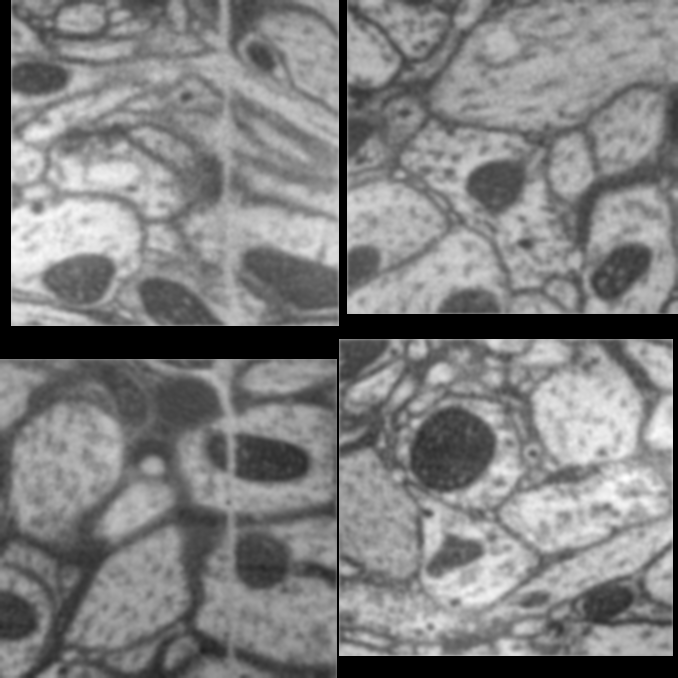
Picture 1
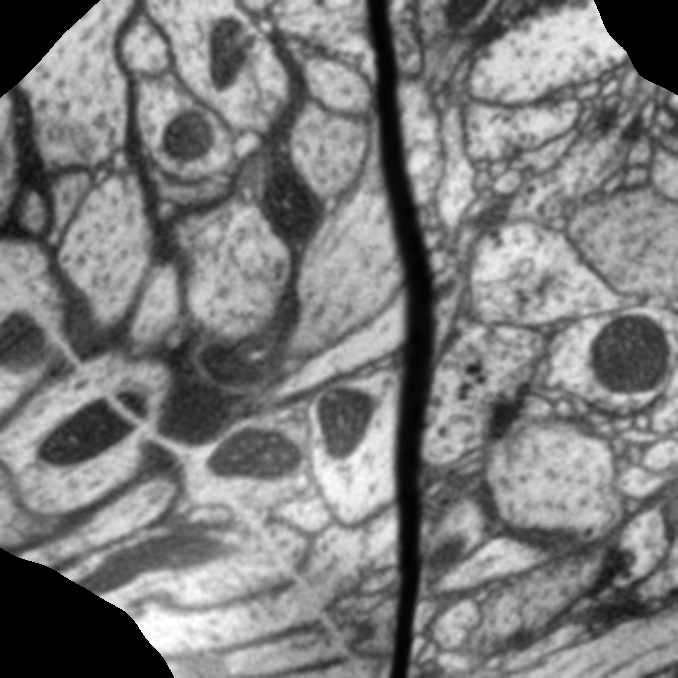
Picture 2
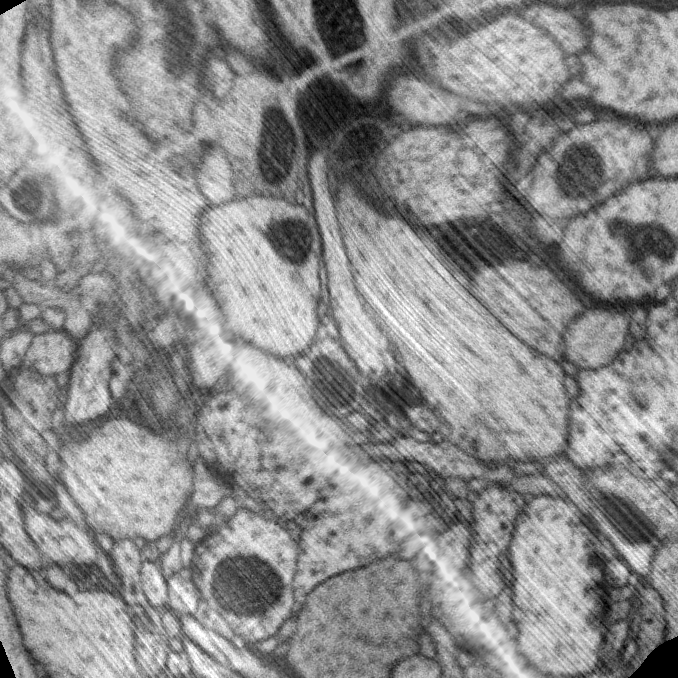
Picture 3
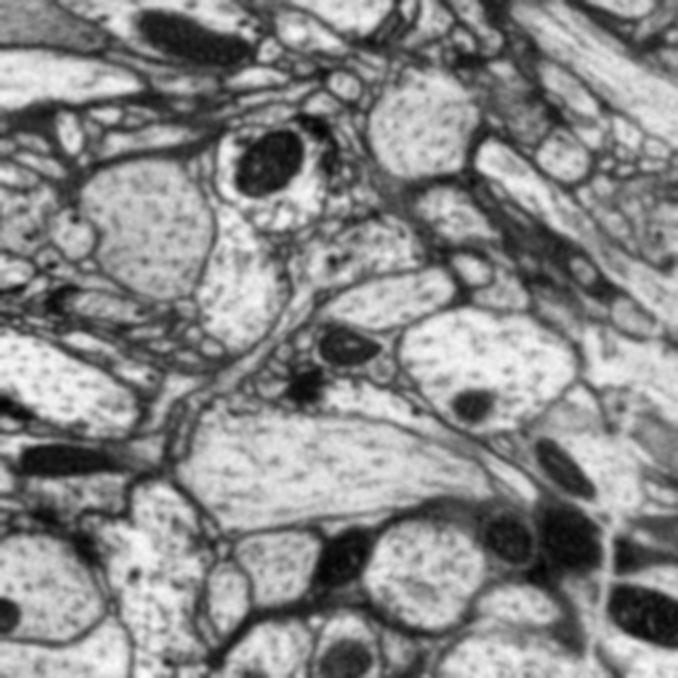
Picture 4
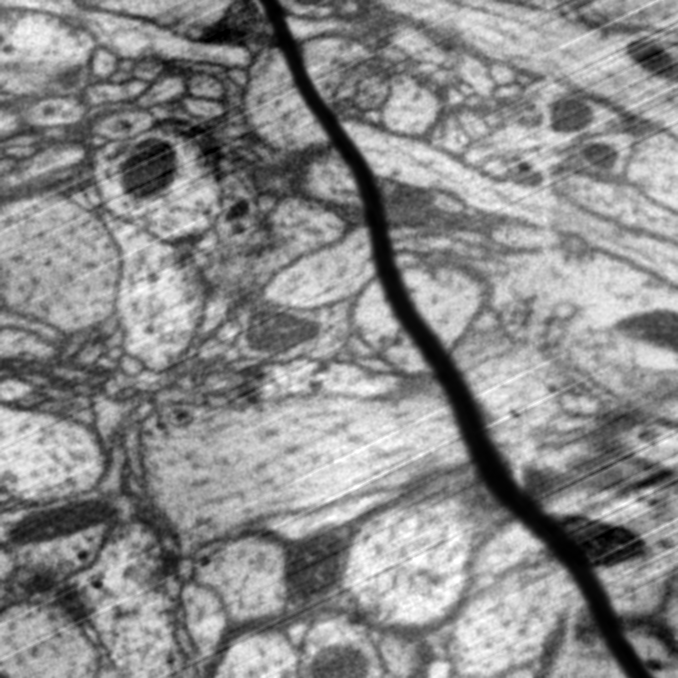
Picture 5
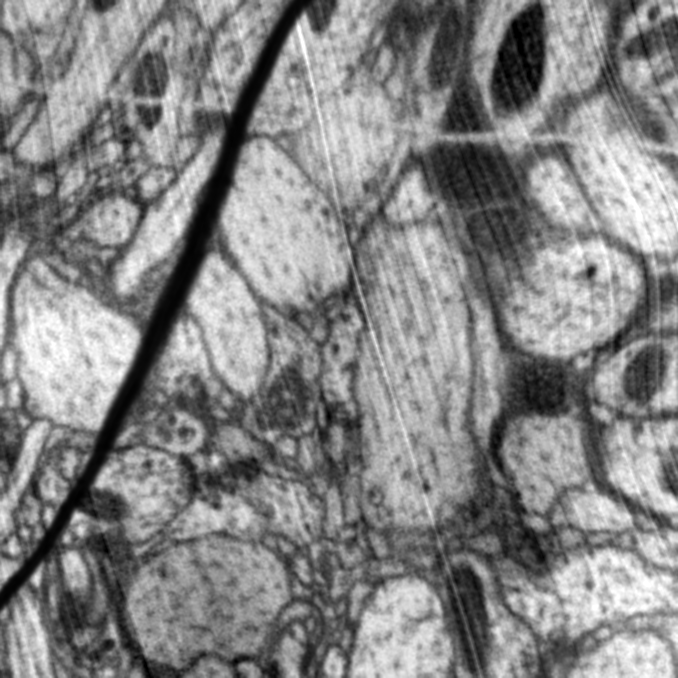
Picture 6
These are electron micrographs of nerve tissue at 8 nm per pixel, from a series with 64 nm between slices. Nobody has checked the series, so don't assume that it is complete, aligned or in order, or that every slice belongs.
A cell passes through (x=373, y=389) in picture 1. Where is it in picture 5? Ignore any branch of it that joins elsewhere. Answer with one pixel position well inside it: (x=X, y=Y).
(x=104, y=93)

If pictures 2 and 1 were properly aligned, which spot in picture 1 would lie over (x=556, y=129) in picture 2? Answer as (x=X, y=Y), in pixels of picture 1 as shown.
(x=365, y=650)

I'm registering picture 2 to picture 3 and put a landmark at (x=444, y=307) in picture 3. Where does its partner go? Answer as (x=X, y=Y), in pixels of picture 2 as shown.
(x=368, y=214)

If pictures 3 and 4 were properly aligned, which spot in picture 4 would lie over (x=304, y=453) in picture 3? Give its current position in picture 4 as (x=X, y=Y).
(x=331, y=284)

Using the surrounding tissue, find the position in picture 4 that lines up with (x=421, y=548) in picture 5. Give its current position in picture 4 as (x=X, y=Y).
(x=433, y=567)

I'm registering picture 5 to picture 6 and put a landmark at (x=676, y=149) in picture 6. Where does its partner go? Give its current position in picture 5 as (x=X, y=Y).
(x=569, y=659)

